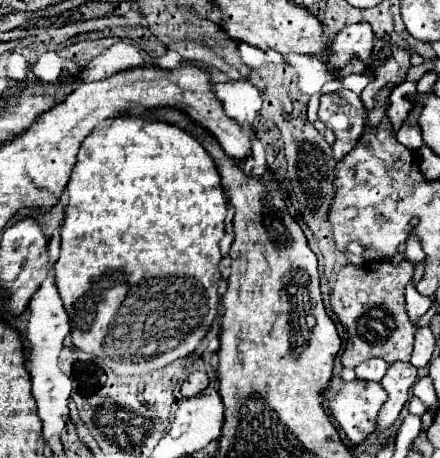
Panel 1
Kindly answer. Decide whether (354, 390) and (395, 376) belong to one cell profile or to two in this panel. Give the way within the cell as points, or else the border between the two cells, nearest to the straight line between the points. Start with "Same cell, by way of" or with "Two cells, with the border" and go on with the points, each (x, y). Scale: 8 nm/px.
Two cells, with the border (375, 431), (378, 413), (380, 412), (382, 405), (384, 405), (384, 403), (388, 400), (388, 394), (386, 393), (386, 390), (380, 385), (380, 382)

